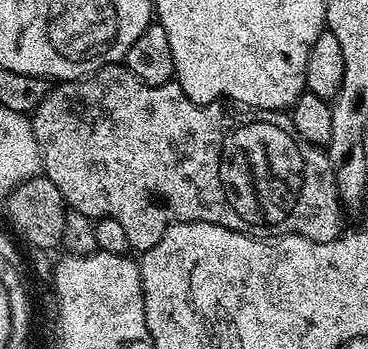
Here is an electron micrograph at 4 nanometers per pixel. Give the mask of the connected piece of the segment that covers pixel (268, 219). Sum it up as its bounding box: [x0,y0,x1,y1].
[30,64,346,254]

